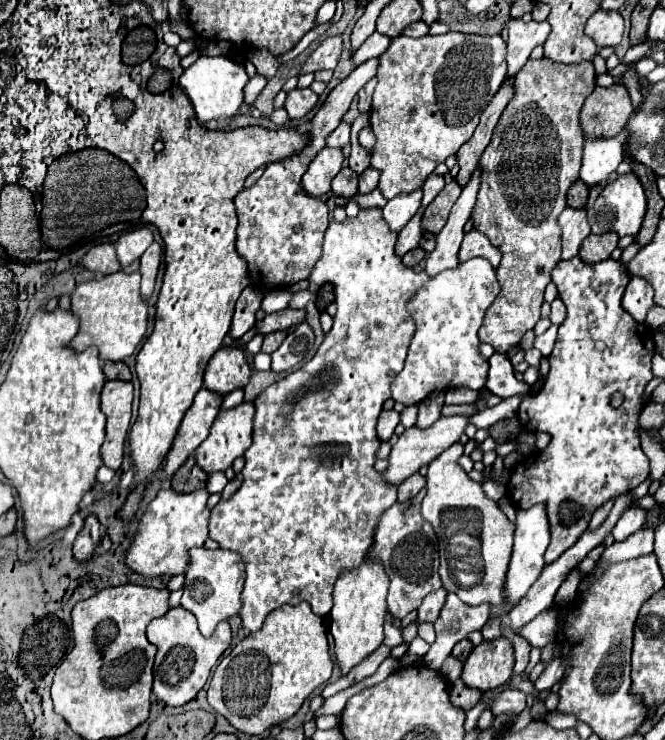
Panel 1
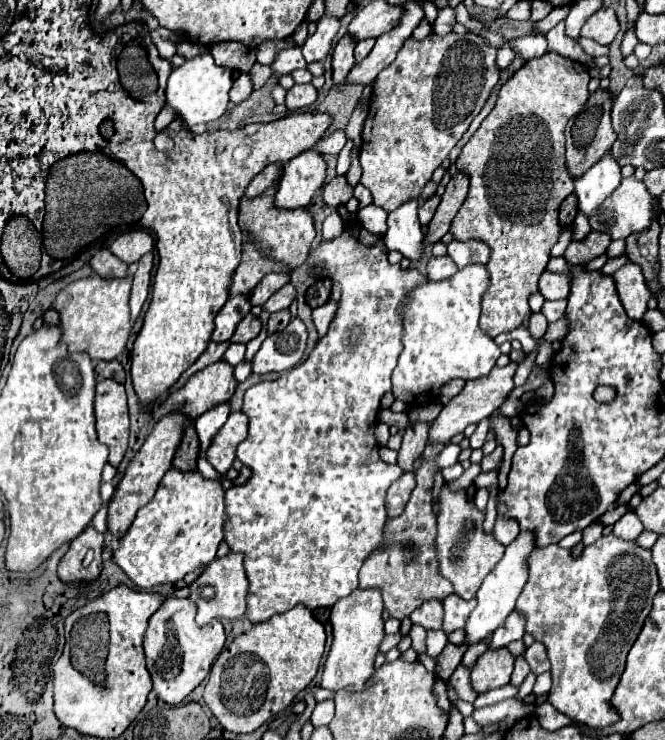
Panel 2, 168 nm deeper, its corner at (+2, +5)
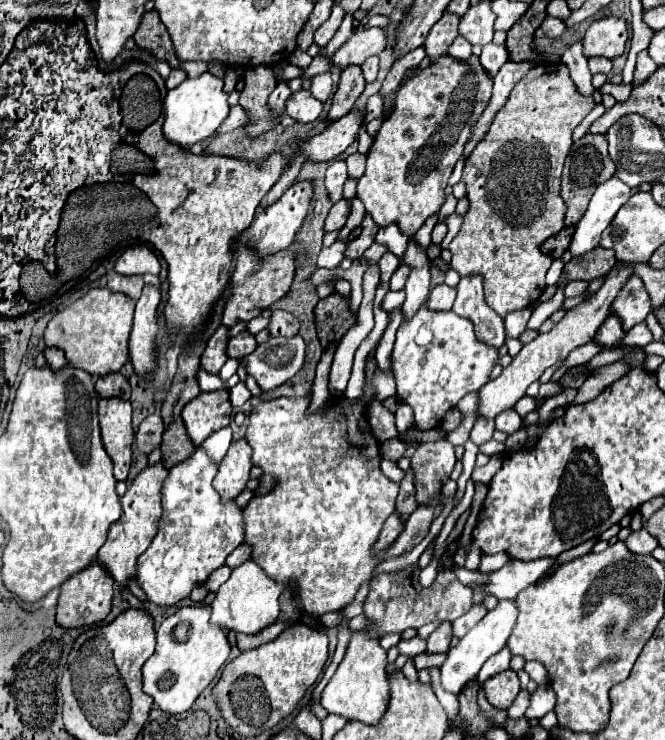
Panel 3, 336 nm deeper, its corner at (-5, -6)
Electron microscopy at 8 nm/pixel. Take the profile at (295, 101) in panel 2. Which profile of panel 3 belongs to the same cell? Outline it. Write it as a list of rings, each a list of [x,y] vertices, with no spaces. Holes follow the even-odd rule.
[[[302,89],[298,93],[292,93],[292,97],[288,99],[286,113],[300,123],[310,123],[310,121],[316,121],[318,115],[322,113],[322,103],[314,99],[310,91]]]

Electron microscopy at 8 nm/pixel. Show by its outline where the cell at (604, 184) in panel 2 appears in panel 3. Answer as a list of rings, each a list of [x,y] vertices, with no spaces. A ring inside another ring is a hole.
[[[610,177],[608,181],[596,187],[584,217],[576,225],[576,231],[570,243],[572,257],[582,257],[584,253],[592,251],[598,245],[602,231],[610,225],[610,221],[614,219],[622,203],[630,199],[630,195],[632,195],[632,189],[626,183],[622,183],[618,177]]]

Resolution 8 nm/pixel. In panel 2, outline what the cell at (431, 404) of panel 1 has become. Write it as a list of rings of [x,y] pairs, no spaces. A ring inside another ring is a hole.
[[[417,422],[415,426],[407,428],[403,434],[403,444],[397,456],[397,464],[403,468],[403,472],[415,472],[413,464],[423,454],[423,448],[429,438],[429,424]]]

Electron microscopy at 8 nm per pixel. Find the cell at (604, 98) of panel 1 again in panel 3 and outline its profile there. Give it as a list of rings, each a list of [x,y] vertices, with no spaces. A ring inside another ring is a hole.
[[[586,133],[586,135],[582,135],[582,139],[574,141],[572,151],[568,153],[568,159],[566,159],[566,165],[564,165],[562,191],[560,191],[562,199],[568,205],[566,219],[564,219],[566,225],[576,225],[582,219],[592,193],[596,191],[596,187],[600,183],[604,183],[606,179],[610,179],[614,175],[614,171],[616,171],[616,165],[612,163],[612,159],[608,155],[608,143],[606,143],[604,135],[600,135],[600,133],[598,135]]]

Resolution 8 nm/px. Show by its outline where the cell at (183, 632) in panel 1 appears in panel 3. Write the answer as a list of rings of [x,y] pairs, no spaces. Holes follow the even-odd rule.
[[[180,607],[174,615],[162,621],[162,625],[156,629],[156,651],[154,655],[144,663],[144,691],[154,697],[154,703],[166,711],[166,713],[184,713],[188,711],[198,695],[210,685],[210,681],[216,677],[218,669],[226,663],[230,655],[230,643],[224,635],[224,631],[218,625],[210,623],[210,611],[204,607]]]

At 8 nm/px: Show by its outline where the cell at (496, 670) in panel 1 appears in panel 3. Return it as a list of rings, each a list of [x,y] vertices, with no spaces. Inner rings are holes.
[[[506,669],[506,671],[500,671],[498,675],[492,675],[488,681],[484,681],[482,691],[486,693],[486,699],[490,701],[490,705],[508,709],[520,691],[520,679],[516,671]]]

